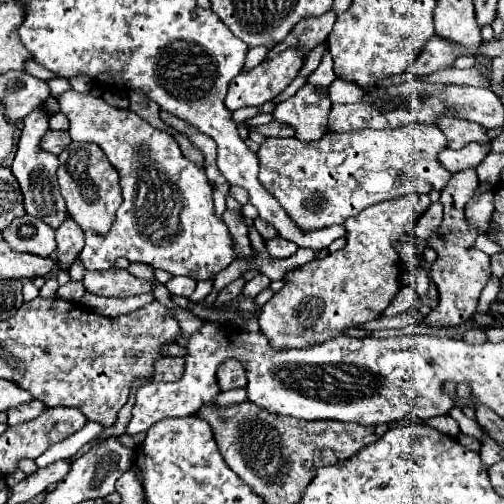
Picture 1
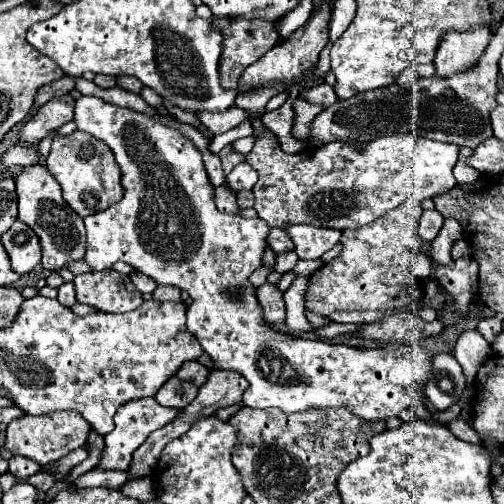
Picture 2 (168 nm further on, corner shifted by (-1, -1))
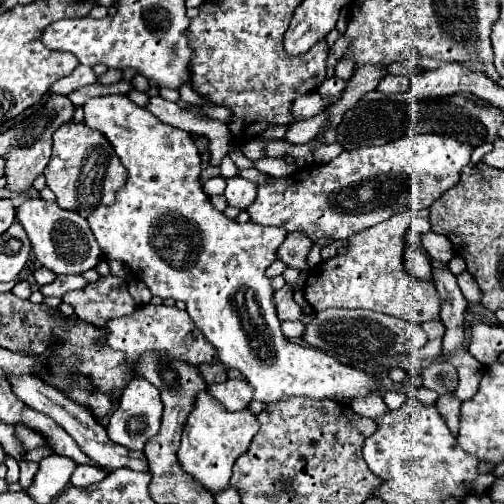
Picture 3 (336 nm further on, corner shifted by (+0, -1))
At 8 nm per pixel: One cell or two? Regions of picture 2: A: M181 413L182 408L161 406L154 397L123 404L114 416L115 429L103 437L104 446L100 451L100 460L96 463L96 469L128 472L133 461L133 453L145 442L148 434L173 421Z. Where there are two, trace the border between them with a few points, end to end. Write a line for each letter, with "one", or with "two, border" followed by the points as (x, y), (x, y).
A: one

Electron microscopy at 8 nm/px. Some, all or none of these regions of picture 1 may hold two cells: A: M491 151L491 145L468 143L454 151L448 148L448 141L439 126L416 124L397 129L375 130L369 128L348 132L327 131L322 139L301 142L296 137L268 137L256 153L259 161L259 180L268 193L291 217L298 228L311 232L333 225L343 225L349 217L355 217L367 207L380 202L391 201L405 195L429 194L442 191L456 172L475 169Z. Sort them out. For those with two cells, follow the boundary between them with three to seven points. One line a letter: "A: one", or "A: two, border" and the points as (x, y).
A: two, border (447, 148), (438, 155), (438, 160), (447, 170), (453, 173)

